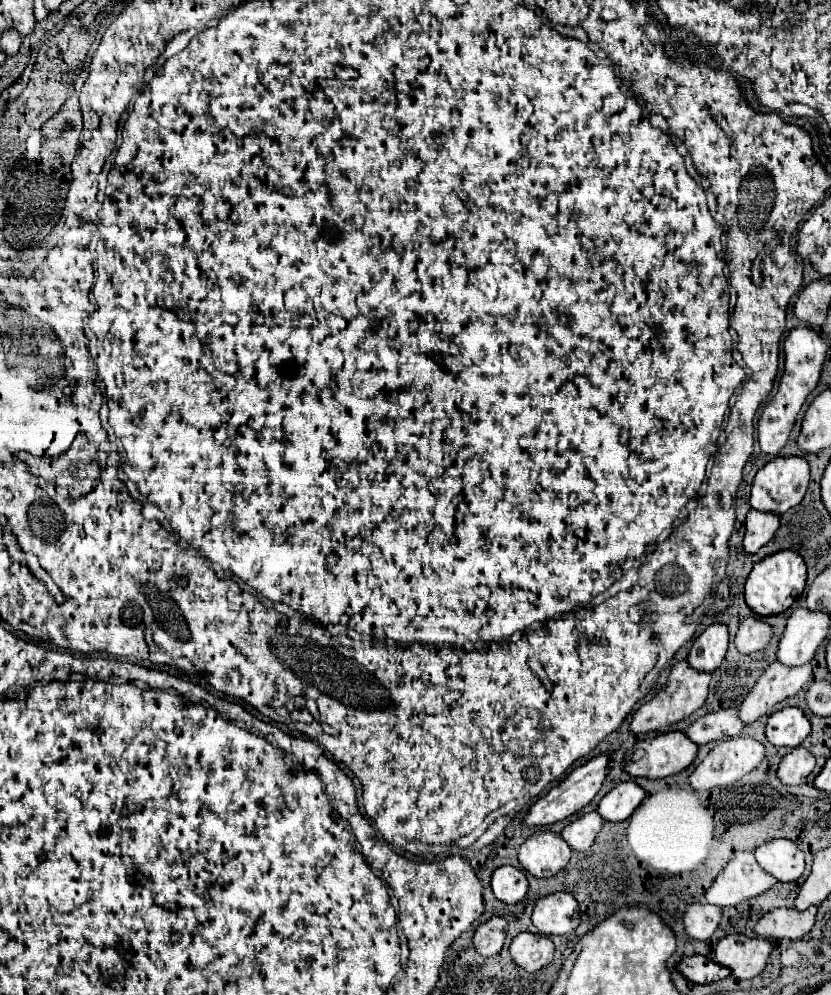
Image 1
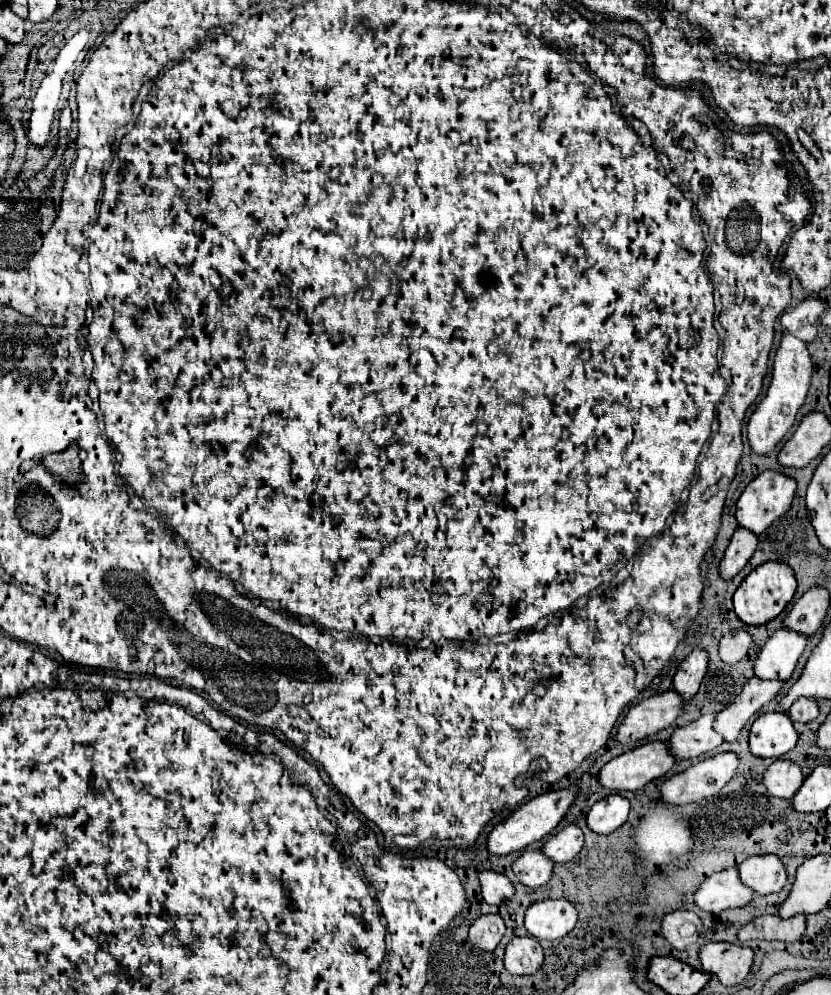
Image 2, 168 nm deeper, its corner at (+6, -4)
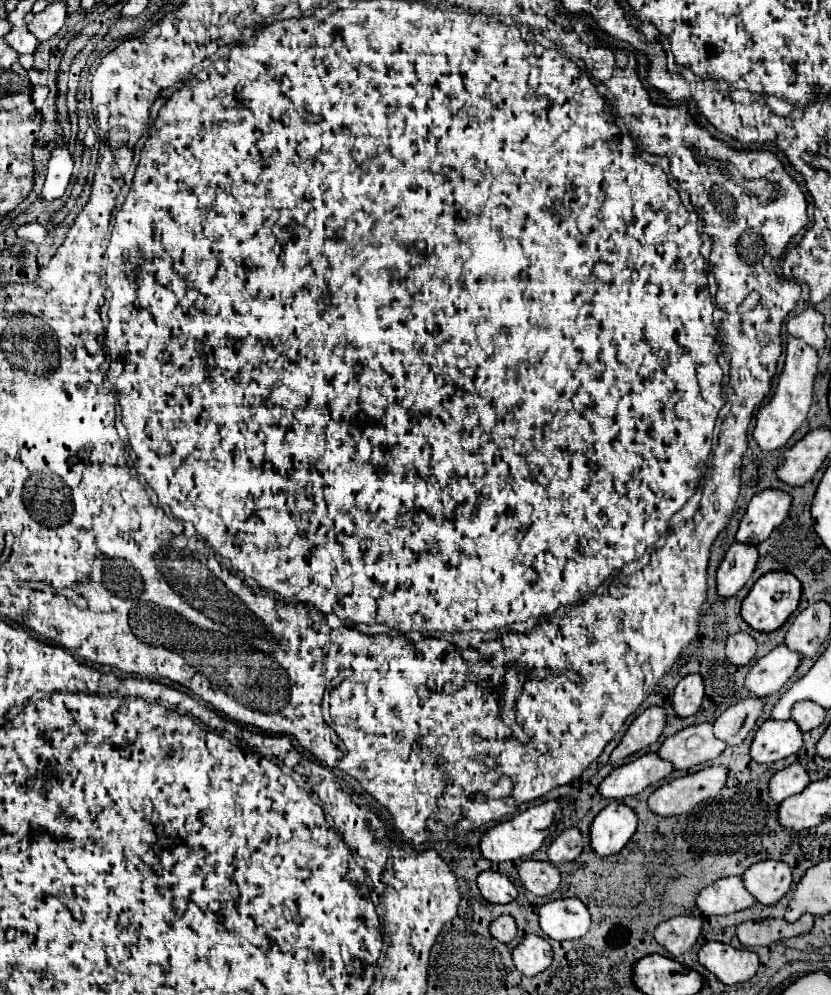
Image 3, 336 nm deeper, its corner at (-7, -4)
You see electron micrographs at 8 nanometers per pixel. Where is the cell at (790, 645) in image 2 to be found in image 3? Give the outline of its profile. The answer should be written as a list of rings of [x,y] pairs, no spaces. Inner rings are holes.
[[[780,644],[754,664],[746,676],[746,688],[756,696],[776,694],[794,676],[800,662],[800,654],[792,652],[786,644]]]

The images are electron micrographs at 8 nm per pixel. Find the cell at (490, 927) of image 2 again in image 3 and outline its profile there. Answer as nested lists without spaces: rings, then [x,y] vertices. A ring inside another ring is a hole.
[[[502,914],[502,916],[498,916],[498,918],[490,924],[490,932],[492,932],[492,936],[494,936],[498,942],[510,944],[510,942],[514,940],[514,936],[516,936],[516,922],[514,922],[514,918],[512,918],[510,914]]]

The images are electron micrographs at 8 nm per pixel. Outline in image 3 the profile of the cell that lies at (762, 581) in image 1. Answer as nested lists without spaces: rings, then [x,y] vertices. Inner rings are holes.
[[[770,572],[752,586],[742,602],[742,618],[758,632],[774,632],[798,608],[800,582],[790,572]]]

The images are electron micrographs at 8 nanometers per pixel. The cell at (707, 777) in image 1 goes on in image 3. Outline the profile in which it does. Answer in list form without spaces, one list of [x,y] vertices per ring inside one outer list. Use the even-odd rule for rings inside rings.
[[[706,766],[694,774],[664,782],[650,798],[648,806],[660,816],[690,812],[696,804],[716,796],[728,780],[728,766]]]

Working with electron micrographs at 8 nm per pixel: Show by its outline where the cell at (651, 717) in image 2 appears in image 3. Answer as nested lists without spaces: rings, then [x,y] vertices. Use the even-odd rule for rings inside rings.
[[[650,706],[644,710],[626,730],[622,742],[610,754],[612,764],[620,764],[626,756],[652,746],[666,726],[666,710],[662,706]]]

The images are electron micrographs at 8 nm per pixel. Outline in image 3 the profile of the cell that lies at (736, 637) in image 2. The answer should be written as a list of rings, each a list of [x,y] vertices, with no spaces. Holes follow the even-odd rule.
[[[736,632],[732,636],[728,636],[728,642],[726,642],[726,656],[732,664],[738,664],[738,666],[744,666],[744,664],[750,664],[750,660],[754,658],[756,654],[756,640],[746,634],[746,632]]]

